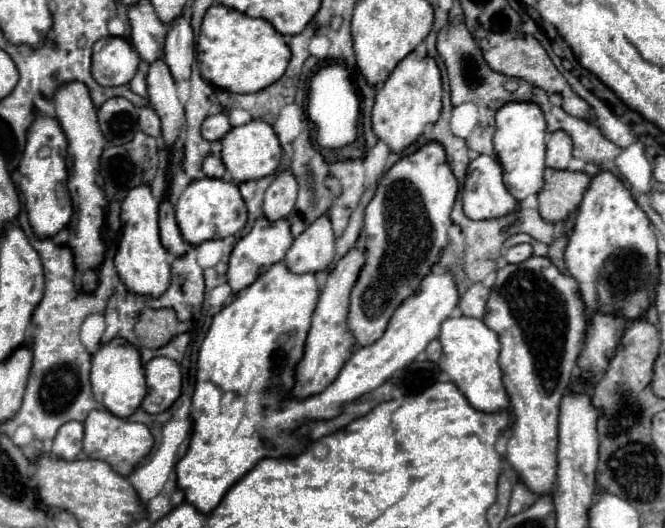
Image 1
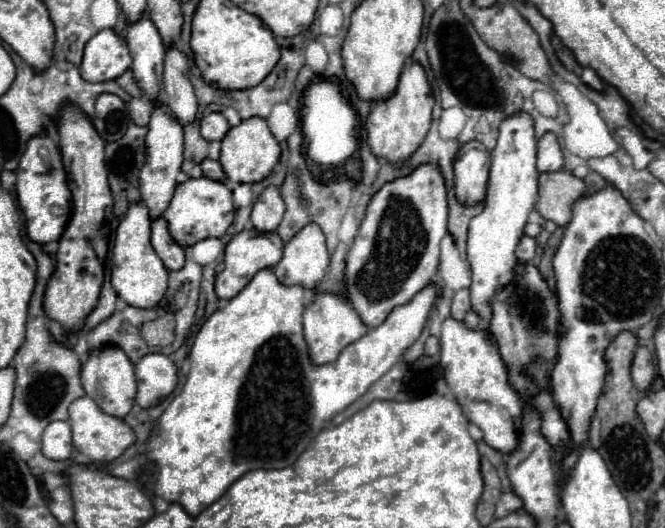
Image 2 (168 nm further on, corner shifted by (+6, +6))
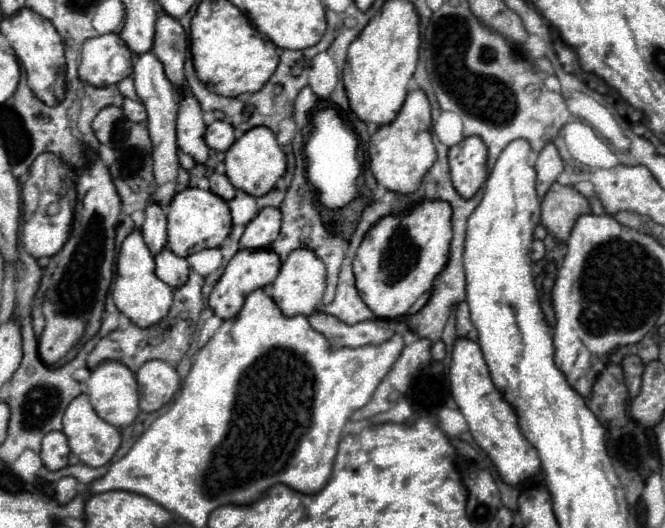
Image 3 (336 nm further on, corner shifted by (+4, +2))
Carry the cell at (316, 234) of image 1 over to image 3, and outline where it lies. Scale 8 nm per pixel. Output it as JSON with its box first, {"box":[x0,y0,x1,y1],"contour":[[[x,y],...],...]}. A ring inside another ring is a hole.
{"box":[270,248,326,316],"contour":[[[296,248],[294,252],[290,252],[288,260],[280,268],[278,278],[270,286],[270,296],[286,316],[296,316],[296,314],[308,316],[308,314],[316,312],[318,304],[322,302],[324,286],[326,286],[324,262],[310,248]]]}

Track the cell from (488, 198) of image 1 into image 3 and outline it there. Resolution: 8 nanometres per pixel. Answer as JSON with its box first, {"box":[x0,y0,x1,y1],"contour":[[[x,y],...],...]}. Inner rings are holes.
{"box":[448,136,488,198],"contour":[[[470,136],[450,148],[448,162],[456,192],[464,198],[472,198],[488,178],[486,144],[478,136]]]}

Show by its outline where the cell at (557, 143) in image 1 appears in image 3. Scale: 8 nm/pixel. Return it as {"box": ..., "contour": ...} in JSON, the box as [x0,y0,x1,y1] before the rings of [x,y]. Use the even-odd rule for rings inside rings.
{"box":[534,142,564,198],"contour":[[[552,142],[542,148],[534,168],[536,168],[536,174],[538,174],[536,190],[538,190],[538,196],[542,198],[548,192],[548,188],[556,182],[558,174],[564,170],[564,162],[562,162],[562,158],[558,154],[558,148]]]}

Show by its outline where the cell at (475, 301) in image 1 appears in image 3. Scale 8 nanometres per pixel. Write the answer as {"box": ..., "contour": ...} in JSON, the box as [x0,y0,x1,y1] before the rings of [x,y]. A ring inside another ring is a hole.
{"box":[456,302,478,340],"contour":[[[460,302],[456,306],[456,334],[468,340],[476,340],[478,332],[474,328],[474,324],[470,322],[470,312],[468,312],[468,304]]]}

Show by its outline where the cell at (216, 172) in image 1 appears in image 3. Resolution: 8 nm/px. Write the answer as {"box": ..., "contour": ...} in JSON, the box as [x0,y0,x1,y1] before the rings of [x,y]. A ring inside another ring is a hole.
{"box":[210,172,236,200],"contour":[[[216,172],[210,174],[210,190],[212,190],[214,194],[222,196],[224,200],[234,198],[234,194],[236,194],[236,190],[234,190],[234,186],[230,184],[230,180],[226,178],[226,174],[216,174]]]}

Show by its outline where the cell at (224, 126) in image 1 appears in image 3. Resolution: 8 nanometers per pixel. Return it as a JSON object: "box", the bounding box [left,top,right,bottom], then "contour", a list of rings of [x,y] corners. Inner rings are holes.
{"box":[204,120,234,152],"contour":[[[216,120],[216,122],[212,122],[206,128],[204,140],[206,140],[208,148],[226,152],[232,146],[232,142],[234,142],[234,128],[228,122],[224,122],[224,120]]]}

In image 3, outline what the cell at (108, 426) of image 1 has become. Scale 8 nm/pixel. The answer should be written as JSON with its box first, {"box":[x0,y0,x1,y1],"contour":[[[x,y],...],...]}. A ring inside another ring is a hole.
{"box":[64,394,122,468],"contour":[[[80,394],[78,398],[74,398],[70,402],[70,406],[66,408],[66,414],[64,414],[64,434],[68,438],[68,444],[70,444],[70,450],[72,454],[76,454],[84,464],[96,468],[96,466],[104,466],[112,460],[112,456],[116,454],[116,450],[120,448],[122,444],[122,436],[120,436],[120,430],[112,424],[108,424],[106,420],[100,420],[100,416],[96,416],[90,400],[86,394]]]}

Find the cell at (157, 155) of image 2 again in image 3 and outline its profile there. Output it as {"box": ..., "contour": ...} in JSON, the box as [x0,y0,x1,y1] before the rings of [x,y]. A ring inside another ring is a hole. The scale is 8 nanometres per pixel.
{"box":[142,200,166,254],"contour":[[[150,200],[144,210],[146,222],[142,224],[142,234],[148,248],[158,254],[166,246],[166,210],[162,204]]]}

